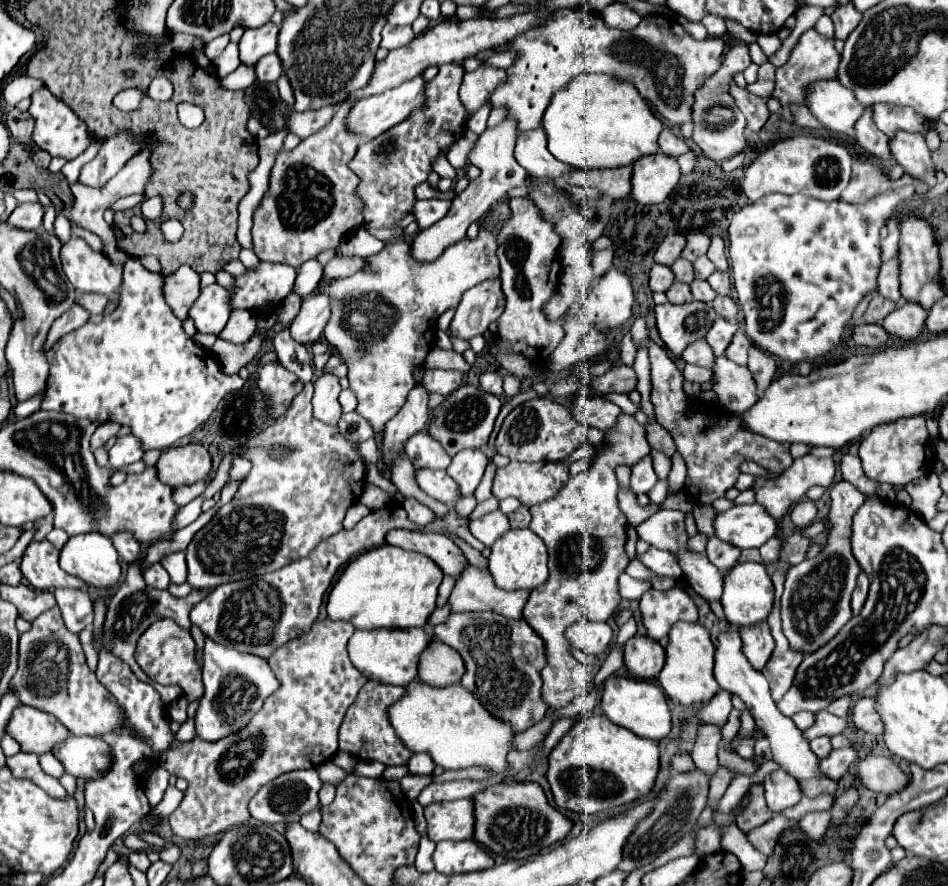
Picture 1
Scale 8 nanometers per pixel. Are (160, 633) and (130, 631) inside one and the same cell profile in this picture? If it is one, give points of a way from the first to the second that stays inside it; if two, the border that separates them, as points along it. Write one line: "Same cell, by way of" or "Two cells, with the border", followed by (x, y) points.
Two cells, with the border (148, 678), (135, 659), (136, 646), (140, 636), (157, 620), (165, 618), (174, 620), (176, 624), (190, 631)

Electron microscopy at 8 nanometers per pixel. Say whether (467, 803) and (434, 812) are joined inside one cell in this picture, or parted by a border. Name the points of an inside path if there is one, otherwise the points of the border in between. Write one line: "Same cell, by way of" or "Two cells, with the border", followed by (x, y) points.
Same cell, by way of (450, 808)

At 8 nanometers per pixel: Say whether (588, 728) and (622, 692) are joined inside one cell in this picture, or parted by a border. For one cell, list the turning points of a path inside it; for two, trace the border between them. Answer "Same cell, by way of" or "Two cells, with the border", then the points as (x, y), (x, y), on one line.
Two cells, with the border (604, 714), (614, 724), (624, 727), (626, 730), (631, 730), (636, 736), (655, 740), (658, 743)

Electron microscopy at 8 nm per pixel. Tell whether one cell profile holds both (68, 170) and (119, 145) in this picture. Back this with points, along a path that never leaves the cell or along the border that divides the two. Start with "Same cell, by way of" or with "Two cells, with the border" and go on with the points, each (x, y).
Two cells, with the border (79, 181), (82, 168), (88, 162), (91, 162), (96, 157), (96, 154), (100, 151), (101, 143)

